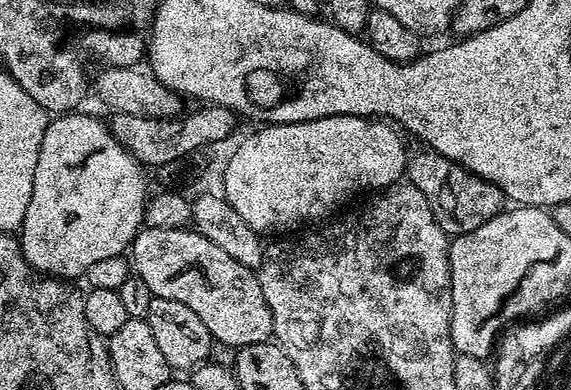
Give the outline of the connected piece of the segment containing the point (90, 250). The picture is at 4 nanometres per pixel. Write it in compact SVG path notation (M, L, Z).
M72 112L52 117L47 123L47 131L41 140L41 152L37 156L37 172L33 172L33 196L29 196L29 208L25 208L25 220L21 227L21 245L23 247L23 259L33 267L36 272L44 276L54 276L60 280L82 279L93 264L100 260L109 260L109 256L123 254L130 247L143 223L143 214L146 212L149 192L147 182L143 179L144 167L123 147L122 142L111 133L111 127L106 121L94 118L84 112Z

